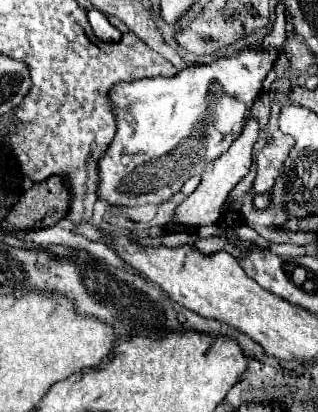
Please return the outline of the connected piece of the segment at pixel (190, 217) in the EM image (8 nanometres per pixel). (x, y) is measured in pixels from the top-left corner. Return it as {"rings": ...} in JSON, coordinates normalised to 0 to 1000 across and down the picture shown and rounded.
{"rings":[[[786,284],[774,294],[774,308],[767,308],[767,323],[723,352],[723,362],[711,367],[711,376],[698,376],[692,386],[673,391],[673,410],[648,425],[635,425],[635,439],[629,449],[610,459],[610,468],[597,478],[579,483],[572,498],[553,502],[553,522],[547,522],[547,546],[566,546],[591,561],[623,561],[635,551],[660,551],[686,536],[692,517],[698,517],[698,502],[704,502],[704,488],[717,483],[723,464],[761,439],[761,430],[780,425],[786,405],[792,405],[792,362],[799,362],[799,347],[811,342],[811,328],[818,328],[818,299],[805,284]]]}

